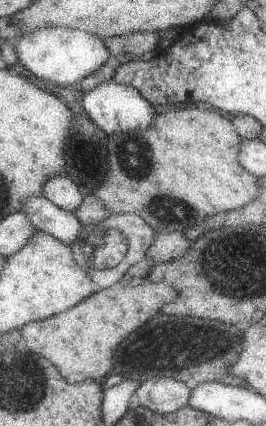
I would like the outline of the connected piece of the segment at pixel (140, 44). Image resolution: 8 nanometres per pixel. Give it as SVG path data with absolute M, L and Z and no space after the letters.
M133 32L122 36L111 36L103 41L111 58L120 53L139 57L146 51L155 50L160 36L161 32Z

